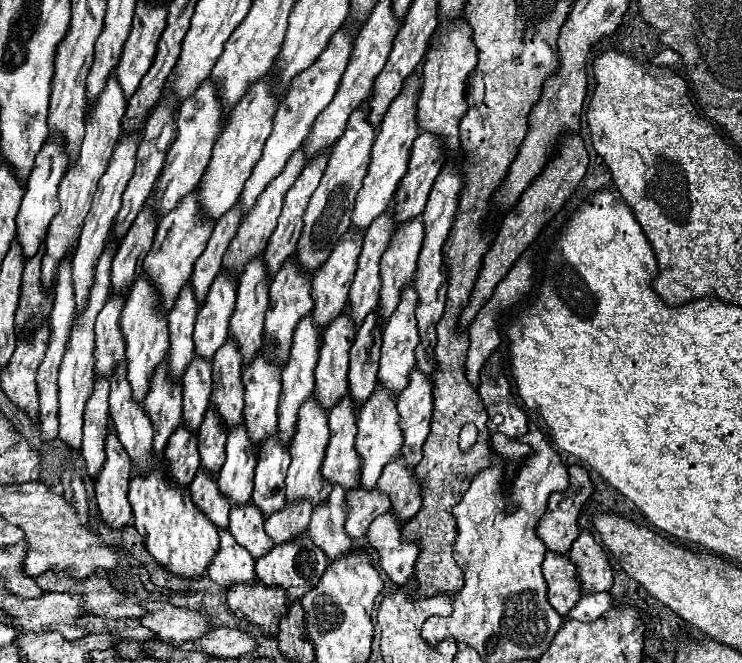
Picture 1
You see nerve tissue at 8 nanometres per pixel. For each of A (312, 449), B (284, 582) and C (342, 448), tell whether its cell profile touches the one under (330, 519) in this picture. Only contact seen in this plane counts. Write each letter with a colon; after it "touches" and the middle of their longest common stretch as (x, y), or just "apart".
A: touches (326, 499)
B: touches (318, 547)
C: touches (340, 486)

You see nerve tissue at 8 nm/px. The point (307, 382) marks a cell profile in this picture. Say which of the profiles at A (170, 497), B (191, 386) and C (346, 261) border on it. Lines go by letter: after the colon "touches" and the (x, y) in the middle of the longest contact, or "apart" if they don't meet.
A: apart
B: apart
C: touches (314, 323)

